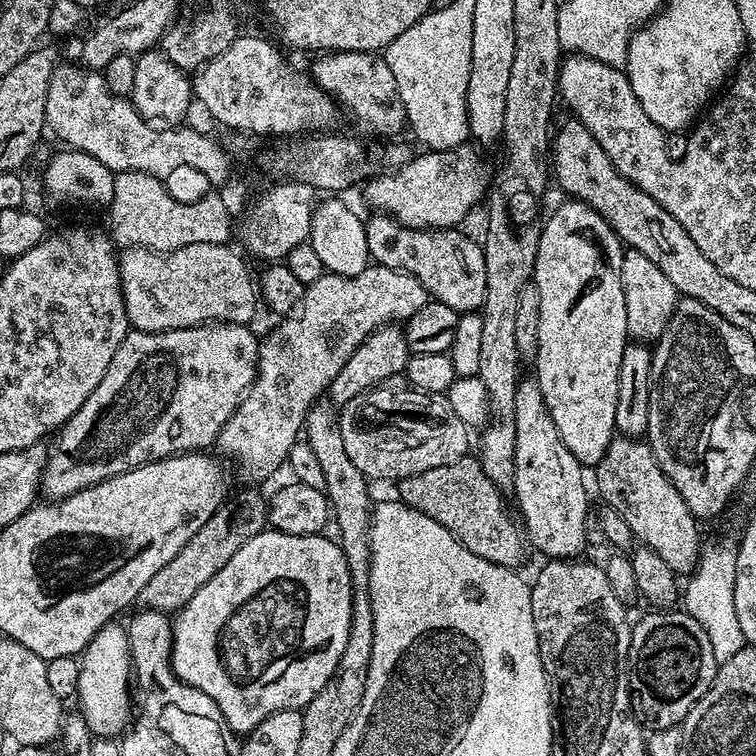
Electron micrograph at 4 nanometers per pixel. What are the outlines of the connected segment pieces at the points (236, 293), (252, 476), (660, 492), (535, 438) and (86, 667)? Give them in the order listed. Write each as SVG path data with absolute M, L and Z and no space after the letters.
M198 242L173 252L155 252L149 248L126 248L119 253L120 285L126 302L128 323L137 332L169 332L179 328L196 328L199 324L251 325L258 308L258 288L248 273L244 260L228 244Z
M375 262L370 263L357 276L339 276L338 273L328 272L322 278L318 278L318 282L307 285L304 290L304 298L300 302L298 314L292 314L287 318L281 319L279 321L280 325L268 337L263 337L260 345L260 363L256 365L256 380L249 388L248 395L241 400L240 405L234 410L234 414L226 422L226 426L222 426L219 436L216 437L215 447L217 449L221 448L230 459L237 460L240 463L240 468L244 471L244 476L248 479L248 482L264 480L267 476L274 475L280 467L283 469L290 450L301 439L304 430L304 420L307 418L309 410L311 410L313 404L317 403L327 393L328 387L334 382L334 378L338 378L338 370L342 370L342 366L346 366L346 362L350 362L350 354L354 354L354 350L358 350L358 346L362 346L364 339L377 332L385 324L407 322L411 316L418 314L418 310L422 310L422 306L428 304L429 299L428 291L424 289L422 282L418 282L418 278L414 278L397 268L387 268Z
M617 435L610 442L606 454L602 454L600 463L595 465L594 472L596 472L596 488L600 491L601 501L614 506L614 510L618 510L622 518L626 518L633 537L641 545L647 545L650 550L654 550L654 553L658 554L673 572L691 573L700 563L702 539L700 540L700 528L696 525L699 523L697 517L693 516L686 506L686 502L682 502L682 494L678 494L670 478L666 478L662 466L658 466L658 458L654 458L651 446L640 438Z
M534 378L521 379L516 386L516 393L514 394L514 418L512 419L516 427L516 441L514 442L514 482L511 486L511 491L516 492L516 504L518 509L519 519L522 521L522 527L526 533L527 539L540 552L545 552L545 557L554 560L566 560L569 558L576 558L581 555L580 552L586 548L586 522L590 515L588 509L588 488L584 485L585 469L578 462L578 458L574 458L574 454L570 454L570 450L566 450L566 442L562 442L562 438L558 438L558 426L554 426L554 418L550 418L550 410L546 410L546 398L542 398L542 390L538 386L538 382Z
M120 622L104 624L79 657L80 673L76 695L80 715L88 729L98 738L121 735L131 723L132 713L132 655L128 649L128 633Z

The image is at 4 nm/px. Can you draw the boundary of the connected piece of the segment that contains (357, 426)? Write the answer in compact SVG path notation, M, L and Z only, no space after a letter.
M388 392L380 400L380 409L368 416L369 424L364 421L363 395L350 398L338 412L340 429L342 430L342 442L346 442L346 454L350 454L350 462L362 470L369 481L393 480L399 482L413 476L422 474L422 470L434 470L434 466L446 466L450 462L458 462L458 458L469 455L468 435L470 429L467 424L454 414L454 406L450 406L447 395L439 392Z

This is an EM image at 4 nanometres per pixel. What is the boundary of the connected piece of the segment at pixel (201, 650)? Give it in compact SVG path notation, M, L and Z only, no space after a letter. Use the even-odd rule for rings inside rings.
M275 530L258 533L254 538L250 538L250 542L246 542L246 546L242 546L242 550L238 550L238 554L234 554L234 558L230 558L230 562L226 562L226 566L222 566L222 570L218 570L218 574L214 574L214 578L210 578L210 582L206 582L206 586L202 586L202 590L198 590L198 594L194 594L194 598L190 598L190 602L186 602L184 607L175 613L172 625L172 669L174 674L183 684L194 686L198 690L202 690L202 694L214 698L218 710L222 710L228 727L237 734L254 731L266 717L275 712L291 708L303 710L312 701L314 694L318 694L318 690L322 690L322 686L326 686L326 682L330 682L330 678L338 666L338 658L342 658L342 650L346 650L346 642L350 638L352 579L350 570L346 566L344 549L335 539L327 540L326 537L327 535L324 534L295 536Z

